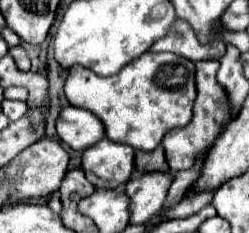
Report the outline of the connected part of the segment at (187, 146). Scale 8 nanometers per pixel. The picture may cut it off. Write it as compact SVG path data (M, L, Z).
M217 60L197 62L197 76L195 76L195 80L197 80L197 100L195 100L195 108L193 108L193 120L185 128L175 128L173 132L169 132L169 136L165 136L165 140L161 142L161 146L165 148L167 164L173 172L191 168L195 164L195 160L215 144L215 140L225 132L227 124L233 120L233 110L229 106L229 96L227 96L225 88L215 78L217 70L219 70Z

